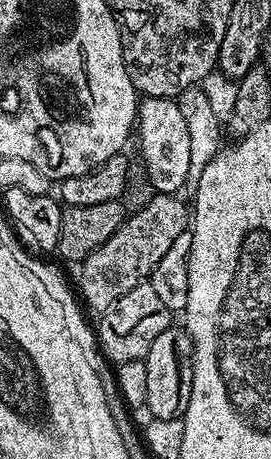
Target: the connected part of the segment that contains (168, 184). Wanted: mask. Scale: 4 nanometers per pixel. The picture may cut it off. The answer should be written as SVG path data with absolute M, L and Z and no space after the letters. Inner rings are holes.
M142 97L138 102L136 139L142 143L142 159L150 176L154 193L177 194L190 177L190 165L195 164L192 155L192 139L188 139L188 122L173 97Z

